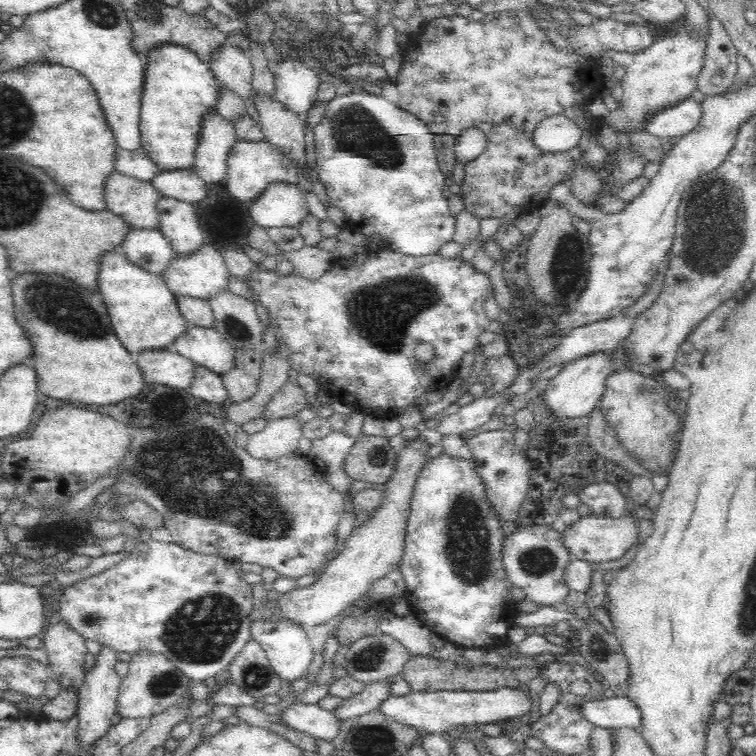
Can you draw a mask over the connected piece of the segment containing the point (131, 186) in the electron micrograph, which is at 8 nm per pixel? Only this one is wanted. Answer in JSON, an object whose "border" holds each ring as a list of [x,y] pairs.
{"border":[[[118,171],[108,177],[105,199],[107,210],[121,216],[133,229],[159,230],[161,194],[148,181],[141,181]]]}

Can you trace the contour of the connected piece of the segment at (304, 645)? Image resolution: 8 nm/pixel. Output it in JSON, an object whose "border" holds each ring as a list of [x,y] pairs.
{"border":[[[282,618],[257,620],[251,624],[251,638],[265,650],[270,666],[280,677],[280,681],[297,682],[308,674],[313,658],[313,648],[306,632],[296,625]]]}

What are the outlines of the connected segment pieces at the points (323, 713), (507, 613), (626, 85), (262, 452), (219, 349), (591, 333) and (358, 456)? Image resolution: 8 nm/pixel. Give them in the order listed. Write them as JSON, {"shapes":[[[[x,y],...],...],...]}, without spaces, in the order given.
{"shapes":[[[[293,704],[283,710],[281,713],[283,723],[297,732],[308,733],[318,741],[332,742],[338,734],[340,734],[340,727],[342,719],[338,717],[335,711],[328,711],[322,709],[319,705]]],[[[439,455],[423,466],[416,476],[403,541],[398,567],[406,581],[403,601],[411,605],[412,613],[420,623],[440,639],[467,648],[498,648],[506,641],[506,631],[514,624],[517,609],[510,594],[513,585],[508,581],[503,563],[505,539],[471,461]]],[[[679,28],[671,35],[661,34],[659,41],[649,49],[638,54],[628,54],[616,50],[602,48],[599,56],[608,56],[616,64],[625,69],[617,91],[617,101],[620,106],[616,110],[607,110],[602,103],[592,102],[591,111],[604,120],[604,125],[612,128],[617,135],[626,135],[630,138],[634,133],[647,132],[647,126],[664,110],[675,109],[682,102],[691,99],[691,94],[697,90],[697,80],[702,68],[705,43],[694,41]]],[[[297,414],[265,421],[264,429],[248,436],[245,450],[260,459],[276,459],[294,452],[303,438],[304,422]]],[[[190,326],[188,332],[176,340],[173,349],[196,366],[221,377],[235,368],[237,351],[214,328]]],[[[616,317],[569,328],[568,336],[561,340],[559,346],[542,356],[543,359],[547,359],[543,368],[552,367],[556,362],[565,364],[596,350],[610,350],[632,327],[633,319]]],[[[361,433],[345,458],[345,468],[354,481],[384,485],[392,480],[398,459],[386,436]]]]}

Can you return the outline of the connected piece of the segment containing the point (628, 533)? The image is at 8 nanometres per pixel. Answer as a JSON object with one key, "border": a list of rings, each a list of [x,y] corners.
{"border":[[[629,512],[620,517],[606,517],[590,515],[583,517],[580,522],[573,524],[564,533],[567,546],[570,547],[574,558],[588,561],[589,563],[608,562],[622,558],[630,548],[634,548],[640,542],[640,529],[638,520]]]}

